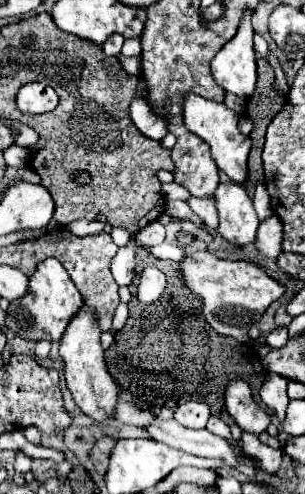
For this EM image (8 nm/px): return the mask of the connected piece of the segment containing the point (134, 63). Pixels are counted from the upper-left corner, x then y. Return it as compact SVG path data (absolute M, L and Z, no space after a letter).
M119 55L119 61L121 61L121 65L123 65L123 69L125 69L127 73L139 75L139 69L141 69L139 57L123 57L123 55Z

